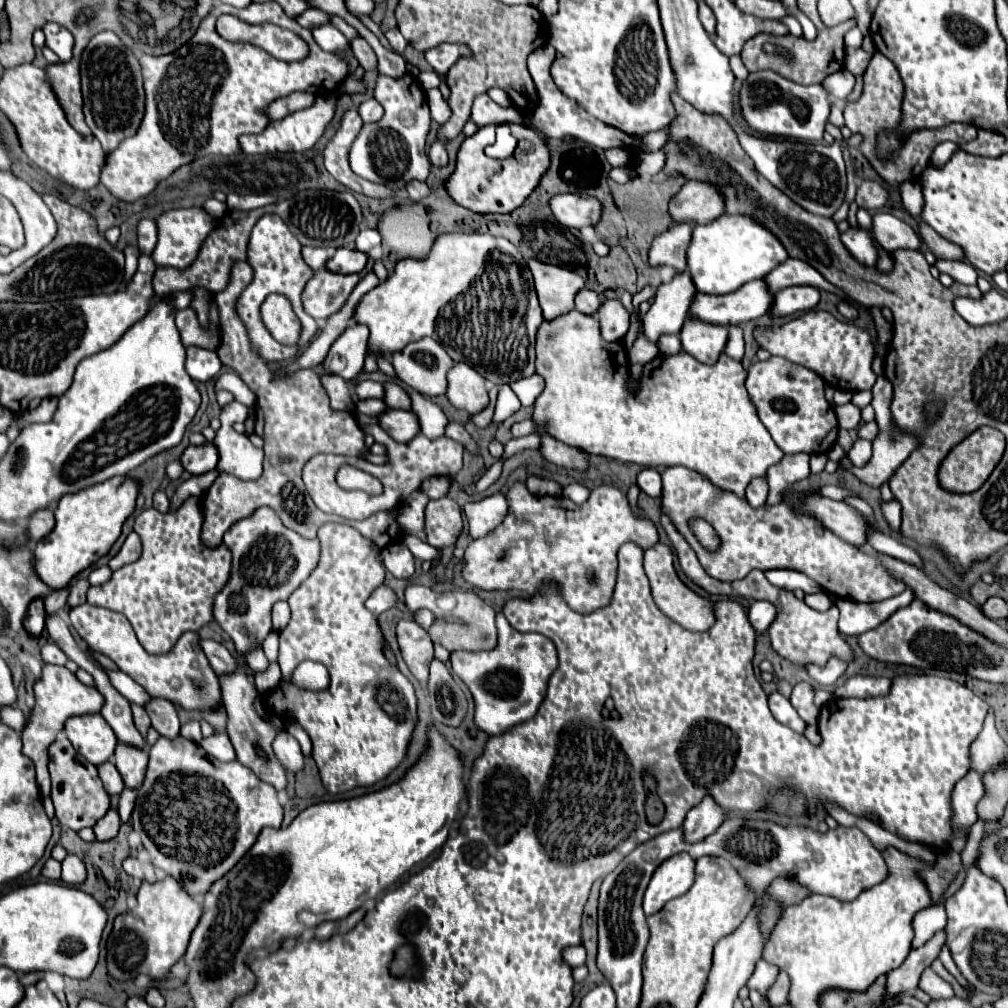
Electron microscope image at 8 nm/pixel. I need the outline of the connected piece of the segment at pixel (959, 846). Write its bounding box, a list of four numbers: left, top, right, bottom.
[951,770,985,852]

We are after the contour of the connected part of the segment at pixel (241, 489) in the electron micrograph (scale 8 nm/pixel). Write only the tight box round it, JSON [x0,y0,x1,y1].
[201,260,401,548]

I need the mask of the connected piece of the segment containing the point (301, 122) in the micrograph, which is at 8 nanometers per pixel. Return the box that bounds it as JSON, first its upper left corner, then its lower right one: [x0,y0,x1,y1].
[239,96,335,154]

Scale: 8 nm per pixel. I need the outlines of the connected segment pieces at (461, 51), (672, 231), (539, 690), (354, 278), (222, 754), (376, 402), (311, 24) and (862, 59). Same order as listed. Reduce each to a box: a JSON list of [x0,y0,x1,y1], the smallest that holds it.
[[425,44,469,74],[649,224,689,274],[451,612,557,736],[301,268,359,320],[201,732,235,762],[355,398,388,416],[297,8,331,28],[845,48,871,74]]

